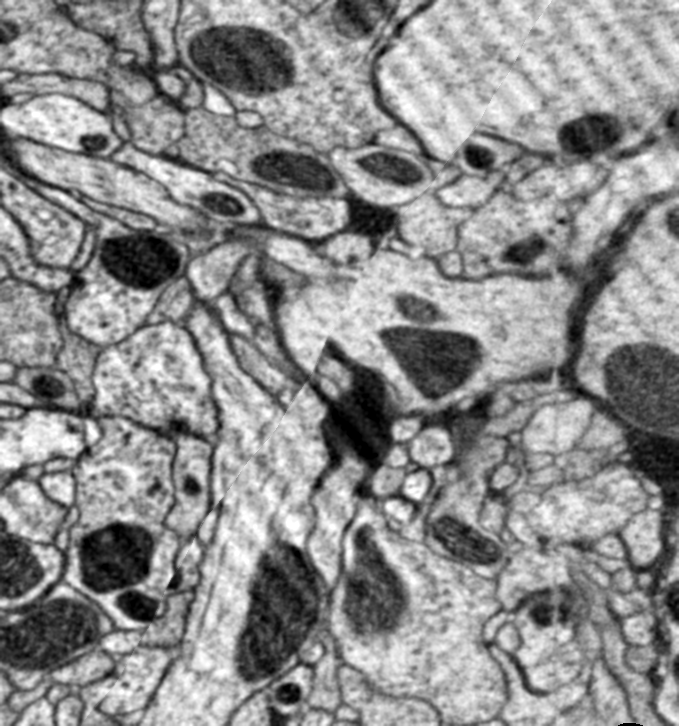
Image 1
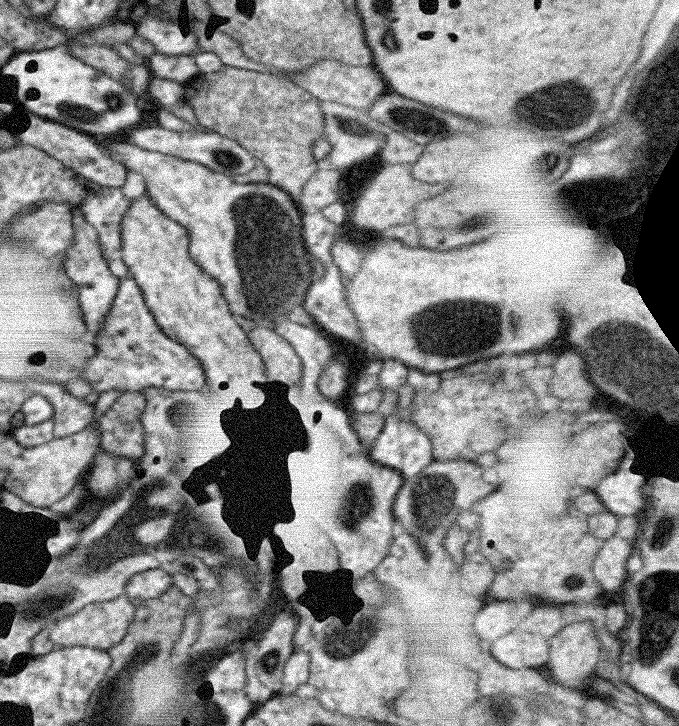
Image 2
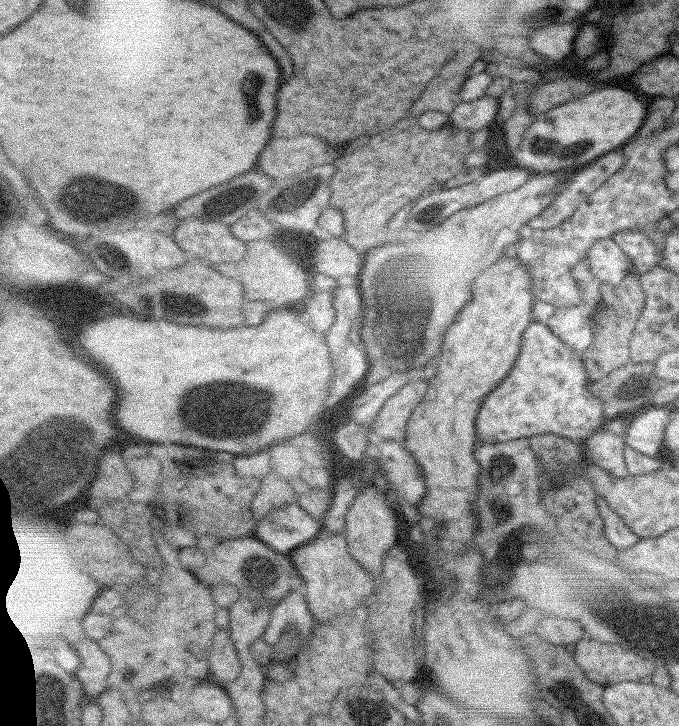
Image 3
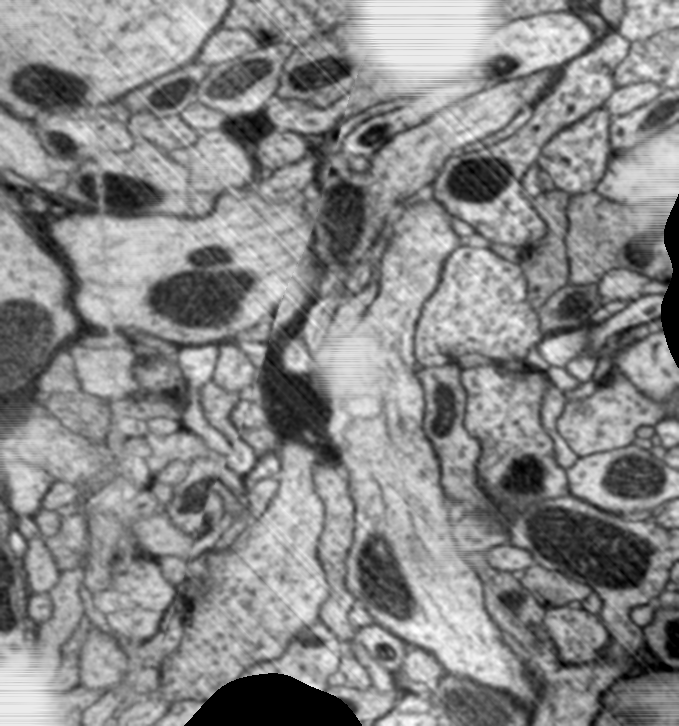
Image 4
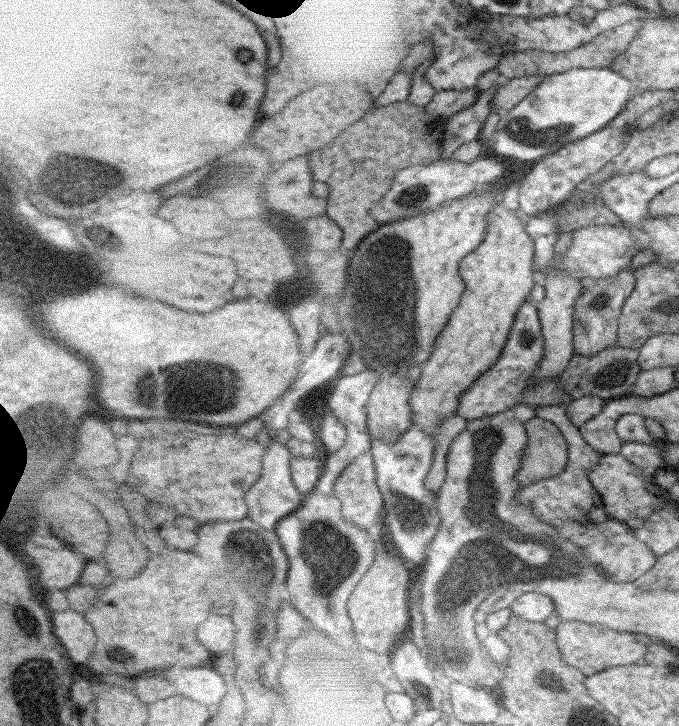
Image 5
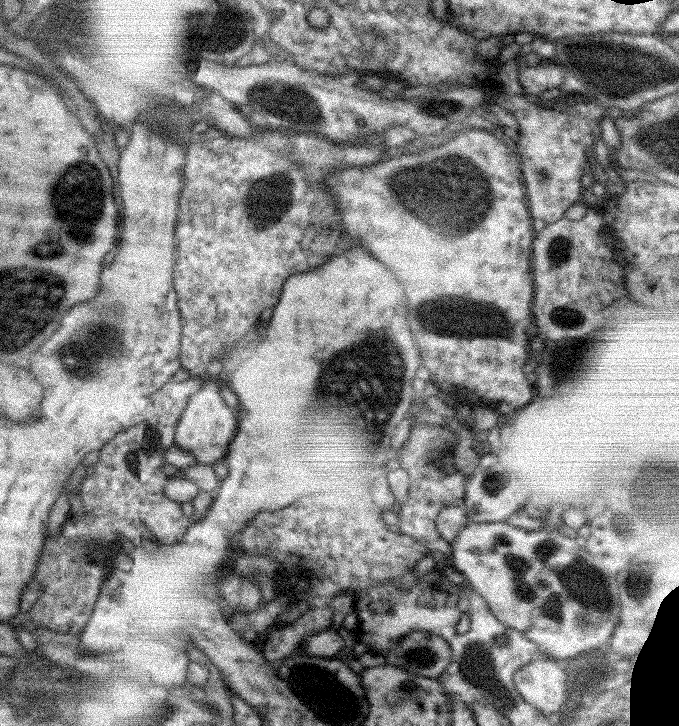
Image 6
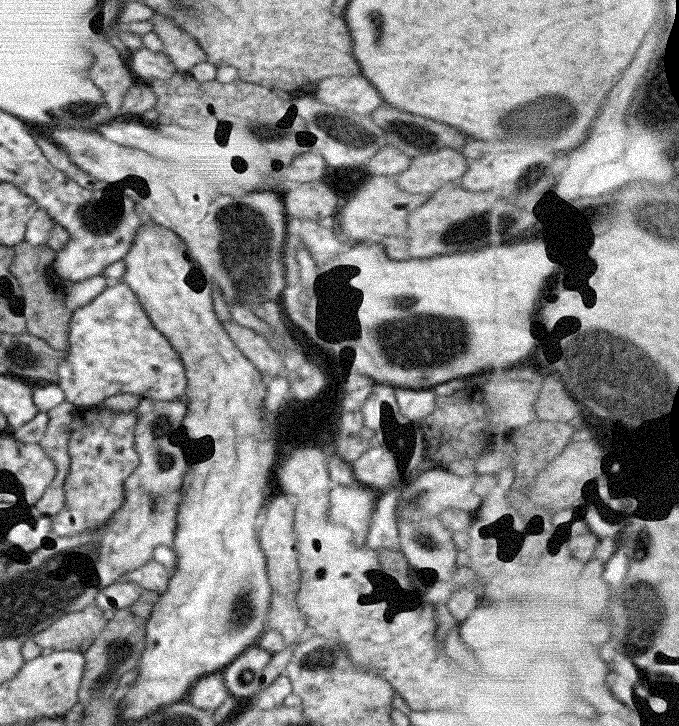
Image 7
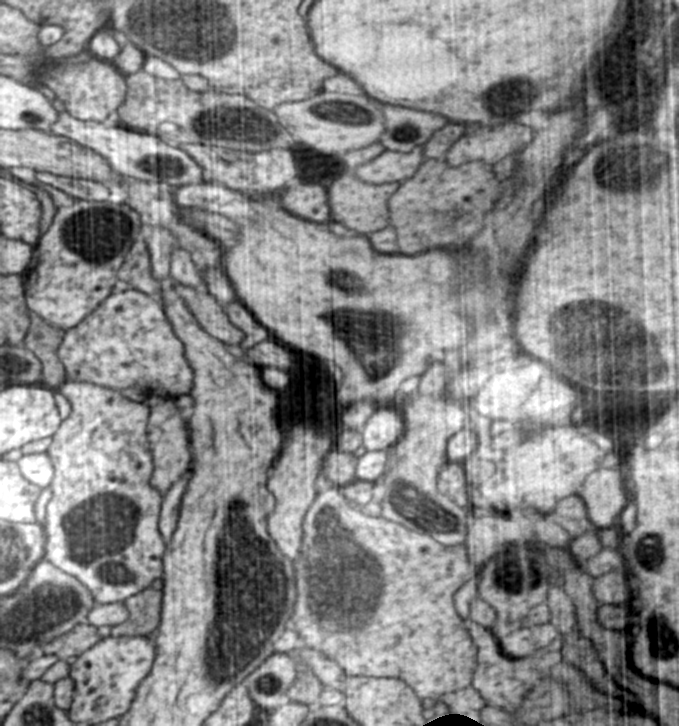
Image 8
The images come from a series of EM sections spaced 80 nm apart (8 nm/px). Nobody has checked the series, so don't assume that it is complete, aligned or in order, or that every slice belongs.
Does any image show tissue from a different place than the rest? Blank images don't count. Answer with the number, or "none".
6

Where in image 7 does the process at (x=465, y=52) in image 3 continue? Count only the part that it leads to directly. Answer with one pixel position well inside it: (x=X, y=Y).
(x=184, y=51)

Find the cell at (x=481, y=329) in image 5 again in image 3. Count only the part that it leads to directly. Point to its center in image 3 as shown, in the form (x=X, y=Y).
(x=482, y=669)

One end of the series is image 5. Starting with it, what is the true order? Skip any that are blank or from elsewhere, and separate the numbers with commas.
5, 2, 3, 7, 4, 1, 8

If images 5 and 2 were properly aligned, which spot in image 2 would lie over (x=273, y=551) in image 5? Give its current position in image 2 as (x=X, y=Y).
(x=410, y=497)

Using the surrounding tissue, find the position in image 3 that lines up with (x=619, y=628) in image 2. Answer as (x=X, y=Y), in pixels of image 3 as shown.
(x=87, y=725)

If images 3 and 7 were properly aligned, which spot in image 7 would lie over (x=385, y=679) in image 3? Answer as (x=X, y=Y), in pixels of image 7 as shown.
(x=304, y=623)

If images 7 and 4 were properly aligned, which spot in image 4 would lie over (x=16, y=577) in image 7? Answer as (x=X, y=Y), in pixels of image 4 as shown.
(x=599, y=527)

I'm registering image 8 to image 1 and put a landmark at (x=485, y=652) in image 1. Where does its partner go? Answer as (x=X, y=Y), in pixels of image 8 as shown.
(x=459, y=622)

